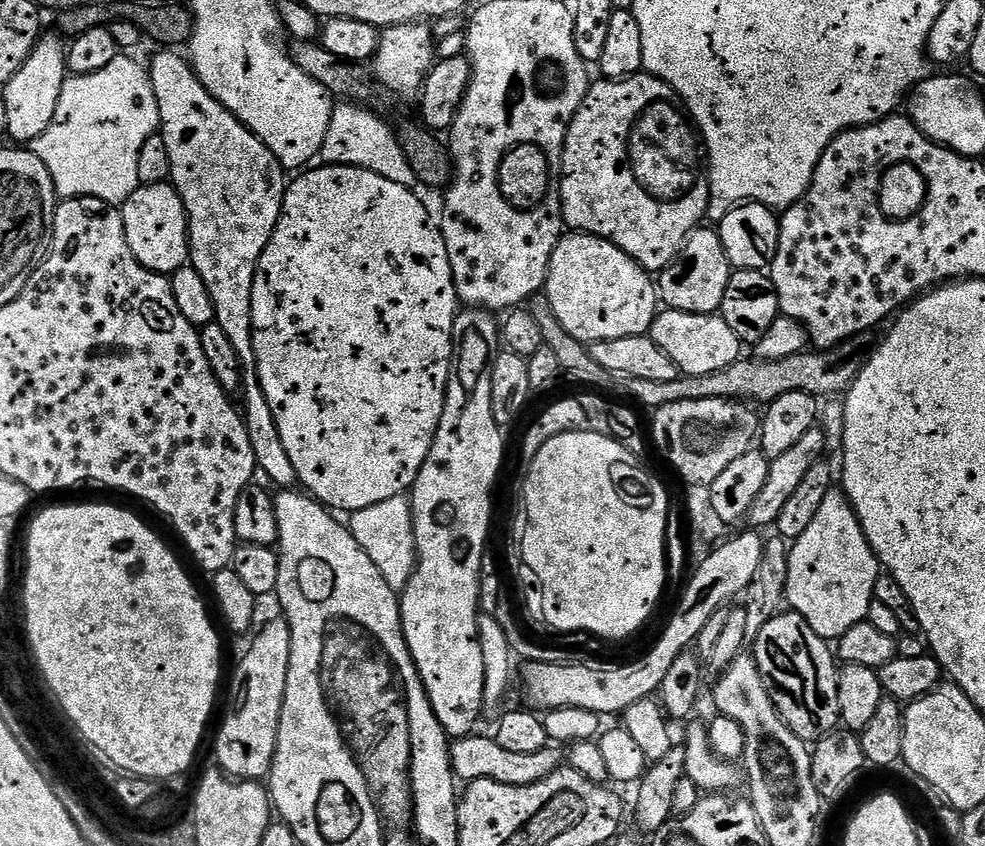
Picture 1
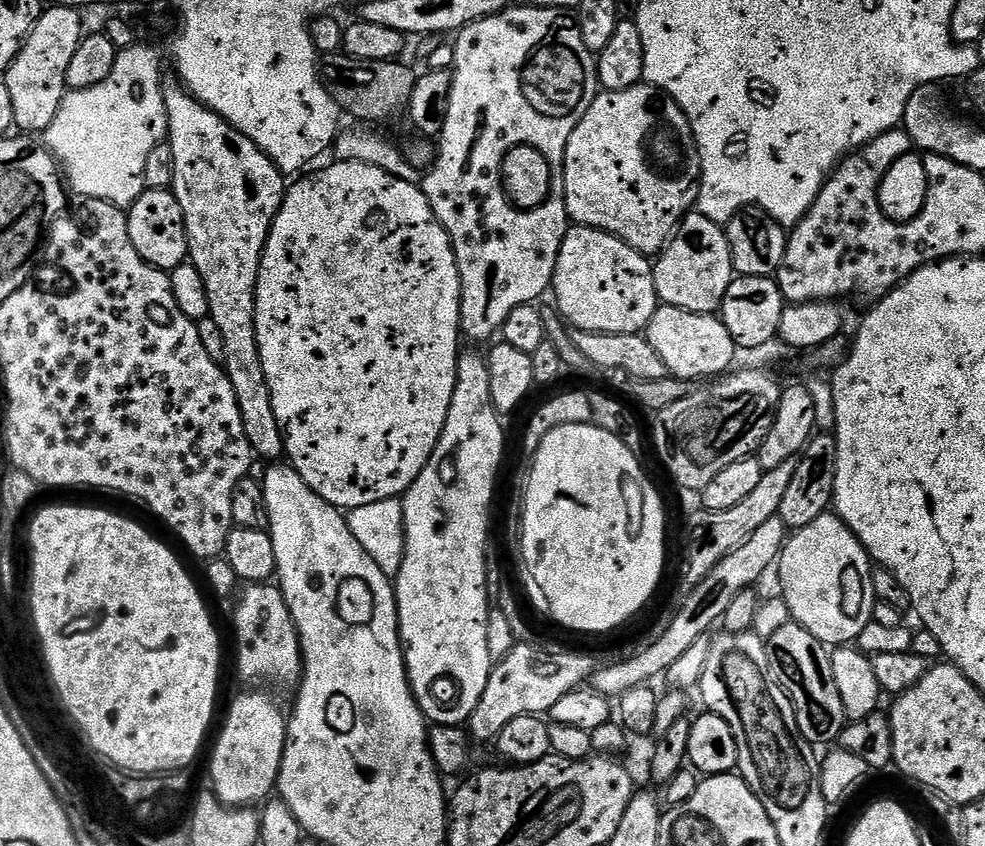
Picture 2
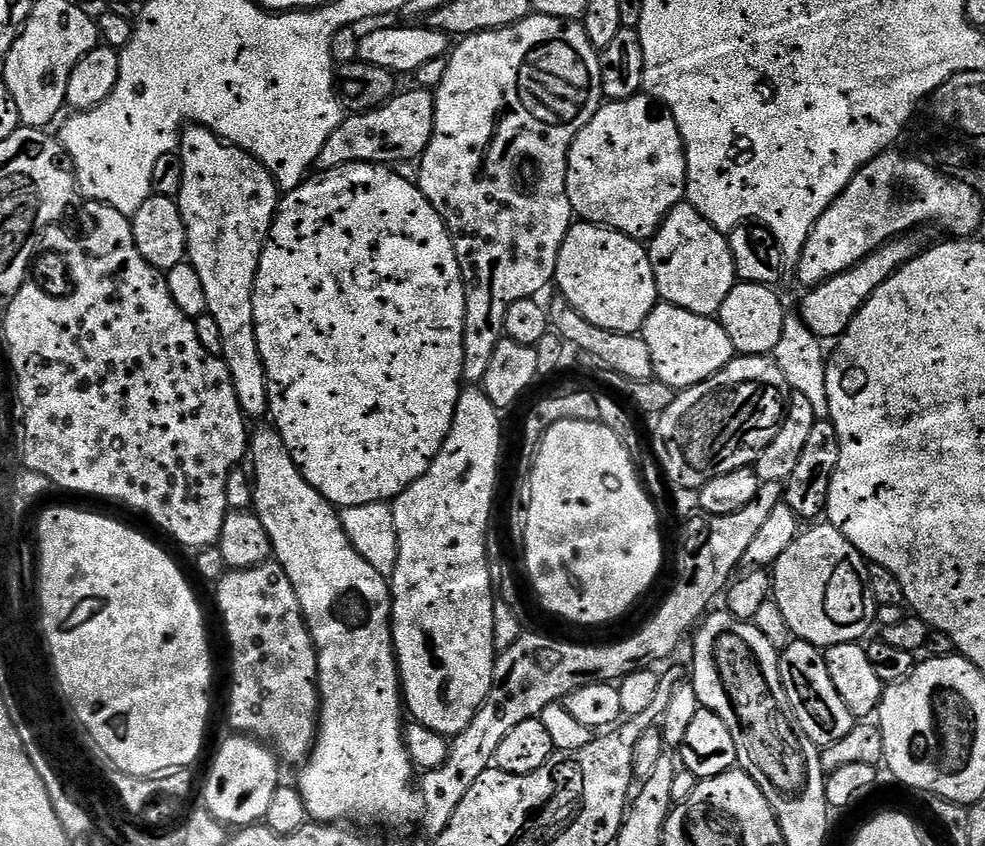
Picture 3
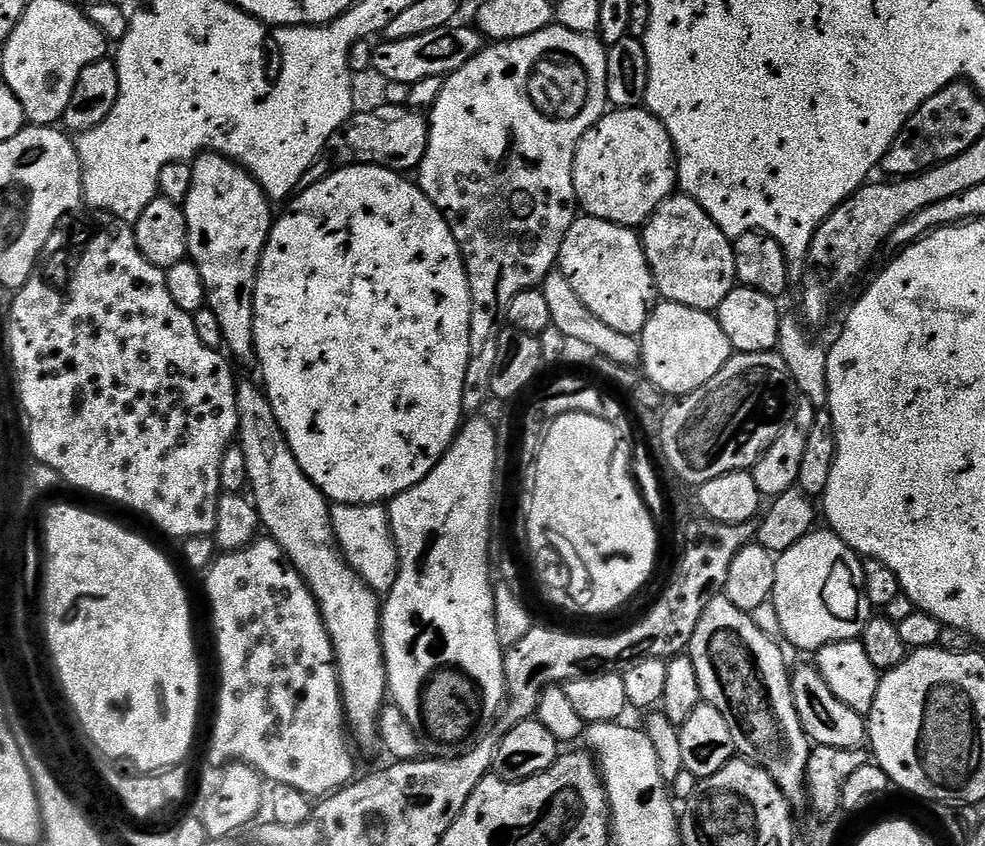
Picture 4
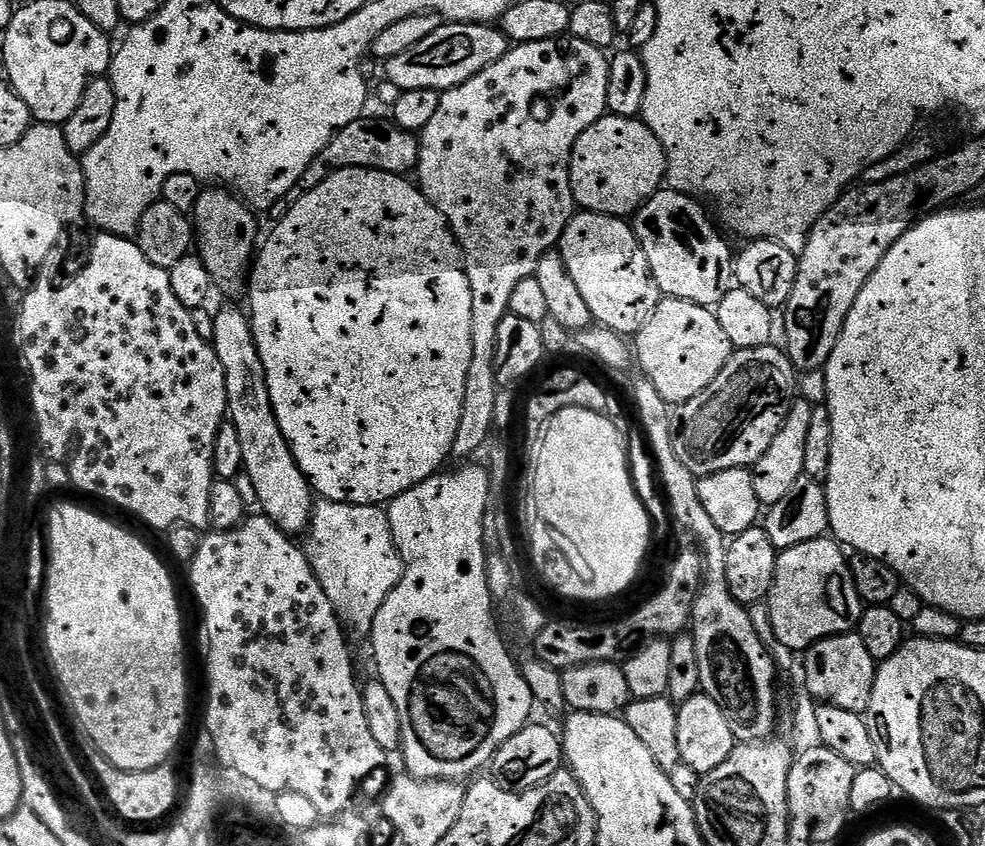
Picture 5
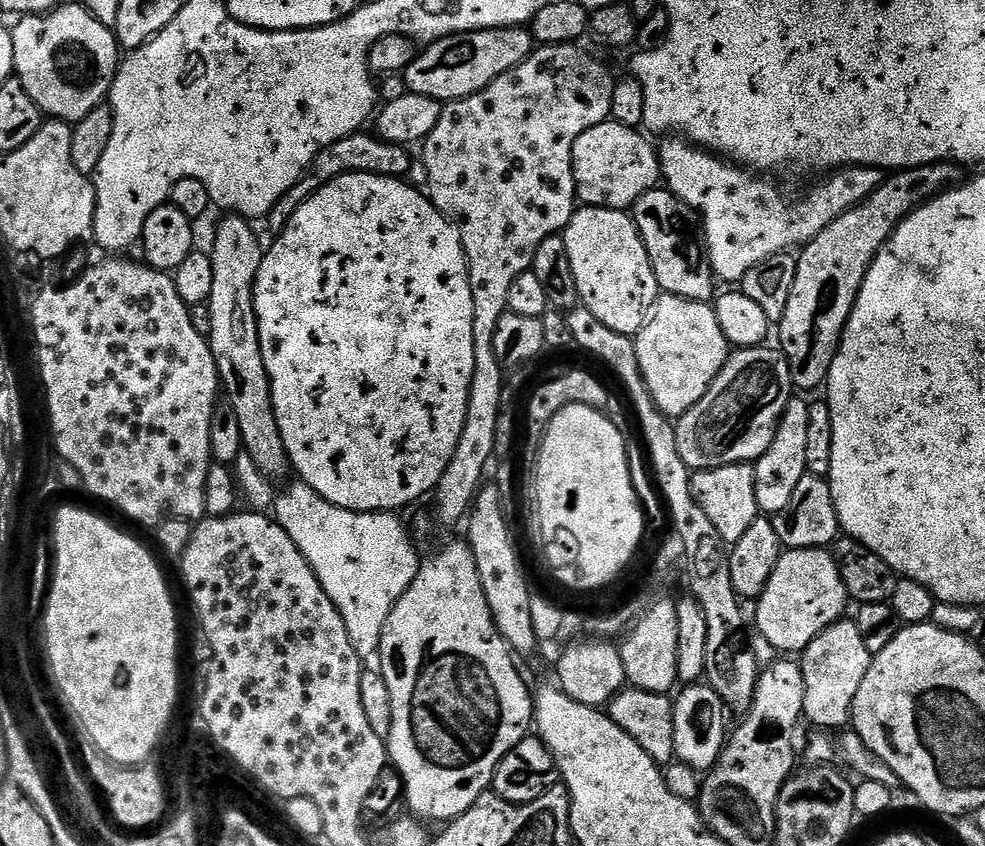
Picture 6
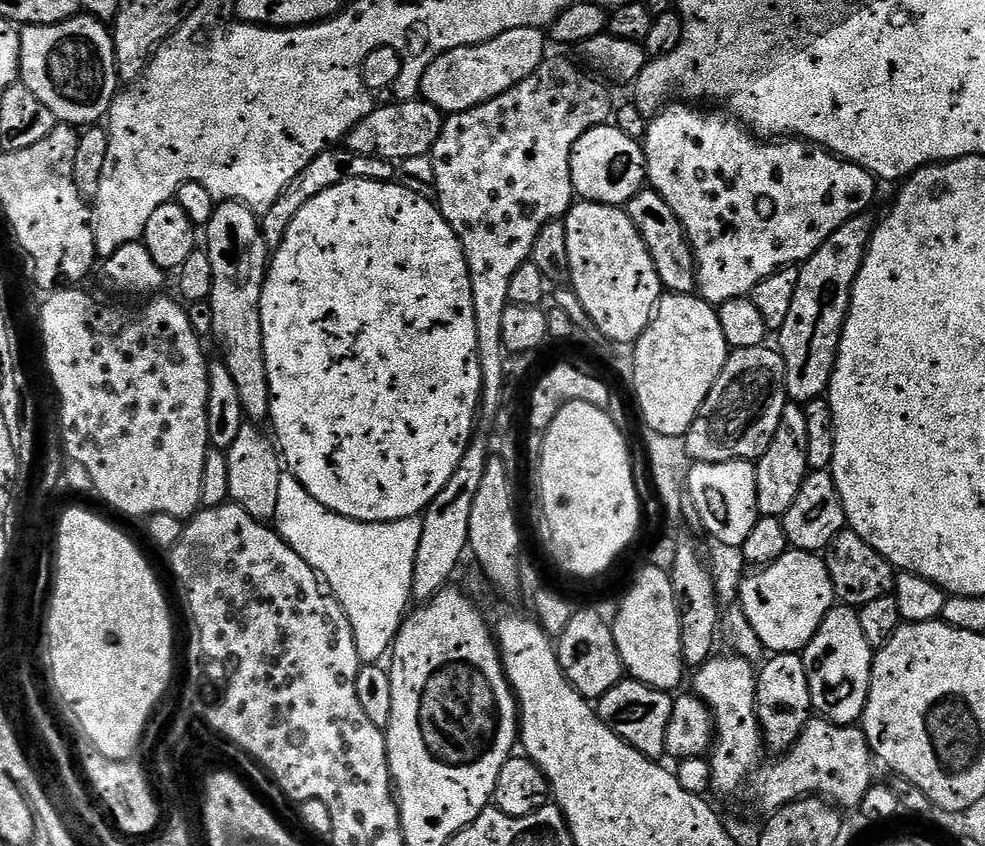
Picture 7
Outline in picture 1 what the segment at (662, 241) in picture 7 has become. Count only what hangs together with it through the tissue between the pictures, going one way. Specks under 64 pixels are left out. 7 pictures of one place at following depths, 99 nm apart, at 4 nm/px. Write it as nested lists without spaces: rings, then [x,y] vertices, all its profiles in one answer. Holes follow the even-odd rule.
[[[698,226],[688,236],[680,250],[680,255],[659,273],[658,296],[673,312],[689,312],[710,316],[719,313],[722,298],[726,294],[728,280],[732,277],[733,267],[728,263],[728,255],[720,241],[715,227]]]

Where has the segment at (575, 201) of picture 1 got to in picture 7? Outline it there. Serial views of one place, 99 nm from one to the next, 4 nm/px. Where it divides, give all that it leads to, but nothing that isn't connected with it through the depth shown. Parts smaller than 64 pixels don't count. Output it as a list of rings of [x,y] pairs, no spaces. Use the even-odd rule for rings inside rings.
[[[615,123],[600,124],[586,130],[572,147],[570,158],[572,191],[581,201],[590,204],[627,205],[645,187],[648,168],[644,165],[641,141],[622,134]]]

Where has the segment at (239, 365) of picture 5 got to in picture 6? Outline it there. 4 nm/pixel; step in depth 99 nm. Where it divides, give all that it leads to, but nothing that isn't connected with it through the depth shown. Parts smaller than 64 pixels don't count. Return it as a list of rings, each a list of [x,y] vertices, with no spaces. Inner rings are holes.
[[[235,214],[223,217],[225,220],[216,228],[216,241],[210,247],[214,266],[214,290],[210,290],[210,343],[220,375],[223,395],[238,418],[242,429],[244,452],[254,458],[256,468],[265,477],[275,478],[286,468],[284,443],[278,430],[278,422],[272,405],[272,387],[262,362],[262,350],[258,338],[258,322],[254,310],[254,282],[258,266],[265,249],[260,248],[247,219]]]

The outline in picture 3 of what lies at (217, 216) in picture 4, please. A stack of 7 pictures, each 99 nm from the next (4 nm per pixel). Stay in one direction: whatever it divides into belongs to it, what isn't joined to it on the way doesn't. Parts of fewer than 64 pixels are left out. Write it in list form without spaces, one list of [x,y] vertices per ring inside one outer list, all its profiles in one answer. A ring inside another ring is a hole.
[[[188,126],[183,129],[178,149],[182,158],[182,190],[178,197],[180,213],[184,219],[184,229],[188,235],[187,263],[198,270],[202,286],[206,289],[207,315],[218,322],[222,334],[222,358],[230,370],[234,382],[234,394],[245,417],[260,420],[269,415],[268,379],[264,363],[258,350],[258,338],[254,326],[254,282],[260,265],[260,255],[264,243],[268,241],[268,231],[276,219],[278,205],[282,199],[281,189],[276,187],[276,179],[269,174],[266,166],[256,161],[251,152],[221,140],[208,128]]]

